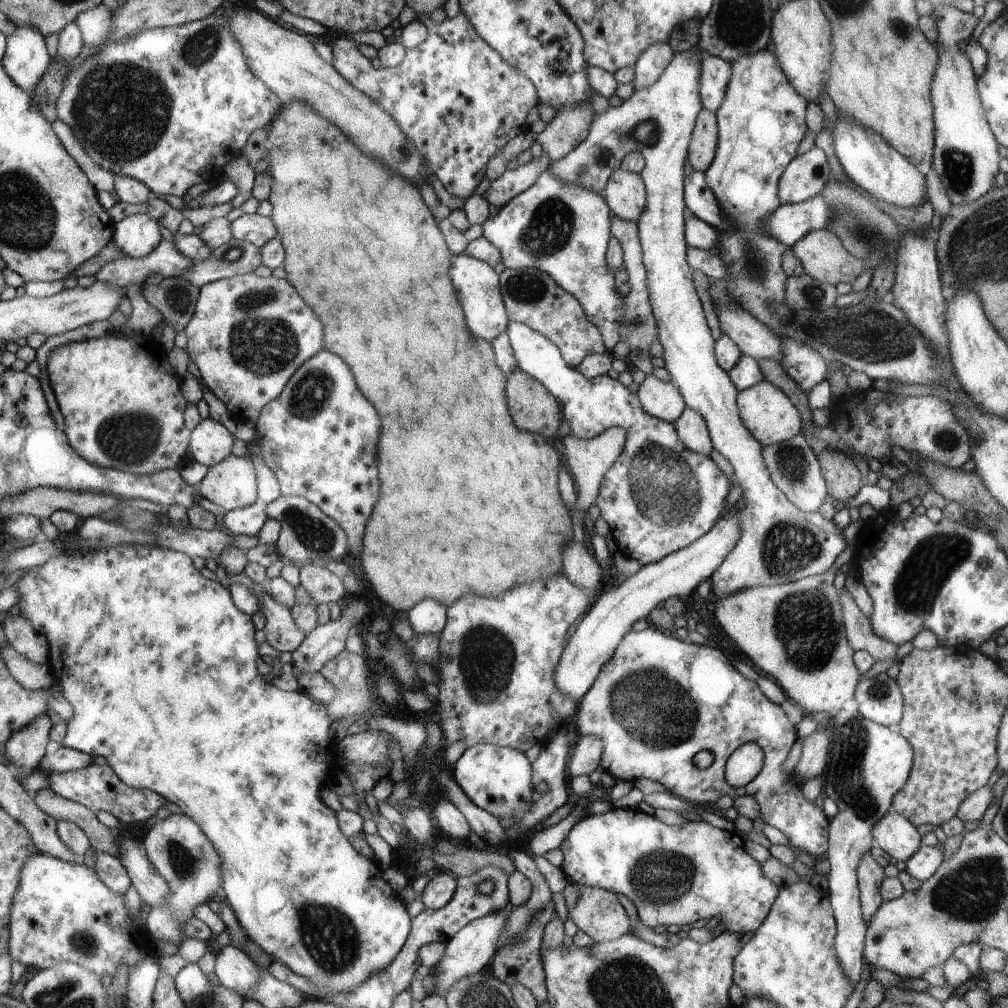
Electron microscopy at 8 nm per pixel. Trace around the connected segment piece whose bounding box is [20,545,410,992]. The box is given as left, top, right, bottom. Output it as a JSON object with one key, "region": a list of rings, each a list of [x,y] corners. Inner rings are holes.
{"region":[[[123,545],[117,548],[110,548],[106,551],[93,551],[90,553],[81,553],[75,555],[74,558],[67,558],[63,554],[57,558],[52,558],[43,566],[32,569],[28,572],[24,578],[21,579],[21,590],[22,590],[22,603],[20,604],[22,617],[25,617],[33,626],[36,631],[40,631],[41,634],[47,639],[50,646],[50,664],[53,668],[54,678],[56,681],[56,687],[63,698],[68,700],[68,703],[75,709],[74,717],[66,722],[67,732],[65,738],[61,741],[61,747],[69,747],[73,750],[81,751],[82,753],[92,756],[103,756],[107,764],[113,769],[113,772],[121,778],[122,782],[134,789],[147,789],[156,792],[159,796],[165,798],[166,801],[170,801],[176,806],[182,809],[182,812],[186,817],[189,817],[192,821],[196,821],[204,834],[213,842],[217,848],[217,852],[221,856],[221,868],[222,868],[222,880],[220,892],[227,901],[227,904],[232,908],[234,915],[236,916],[239,926],[243,929],[246,938],[252,940],[260,949],[263,949],[272,959],[278,960],[279,963],[287,965],[293,972],[300,974],[301,976],[307,977],[312,980],[314,984],[319,987],[324,987],[327,991],[347,992],[353,991],[358,984],[364,983],[374,972],[385,970],[402,951],[408,940],[408,932],[410,932],[410,916],[406,912],[406,906],[404,902],[394,896],[394,890],[390,886],[386,886],[386,881],[378,880],[382,877],[383,868],[380,868],[378,862],[374,862],[374,859],[366,858],[362,854],[358,854],[352,844],[348,842],[348,838],[340,832],[339,823],[336,819],[336,812],[330,809],[324,801],[321,800],[321,792],[324,791],[324,786],[330,784],[331,779],[338,775],[341,770],[335,765],[330,766],[326,764],[326,760],[330,757],[330,744],[332,744],[332,738],[330,738],[330,712],[326,712],[324,704],[321,704],[318,700],[314,700],[305,696],[302,692],[284,692],[280,688],[276,688],[271,682],[266,682],[264,676],[258,672],[258,644],[254,640],[254,634],[256,634],[256,628],[252,624],[252,618],[248,614],[241,610],[236,602],[233,601],[232,594],[222,586],[219,582],[208,580],[200,574],[192,563],[192,558],[188,557],[185,553],[174,551],[173,549],[161,548],[158,545]]]}

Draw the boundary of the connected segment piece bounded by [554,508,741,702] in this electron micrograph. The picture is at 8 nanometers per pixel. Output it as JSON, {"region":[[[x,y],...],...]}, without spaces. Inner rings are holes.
{"region":[[[733,508],[727,516],[718,520],[717,527],[697,542],[666,556],[658,563],[643,566],[634,576],[626,578],[618,588],[603,590],[593,608],[579,622],[561,656],[554,676],[558,690],[579,702],[593,688],[602,668],[613,658],[624,636],[632,630],[634,622],[640,618],[648,619],[653,609],[664,604],[667,599],[686,598],[696,591],[723,564],[740,538],[741,514]]]}

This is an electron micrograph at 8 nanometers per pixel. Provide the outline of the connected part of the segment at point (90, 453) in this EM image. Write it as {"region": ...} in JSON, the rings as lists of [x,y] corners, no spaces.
{"region":[[[111,333],[103,338],[83,339],[81,342],[64,344],[54,348],[48,354],[48,368],[46,370],[48,370],[50,385],[55,391],[58,407],[64,417],[65,430],[63,432],[72,448],[89,464],[94,464],[101,468],[117,469],[134,475],[150,475],[167,469],[178,469],[185,463],[189,440],[192,438],[192,432],[186,429],[184,423],[186,400],[180,394],[180,382],[174,376],[174,370],[172,370],[170,362],[164,356],[166,356],[164,348],[160,346],[158,340],[152,338],[152,334],[124,335],[120,333]]]}

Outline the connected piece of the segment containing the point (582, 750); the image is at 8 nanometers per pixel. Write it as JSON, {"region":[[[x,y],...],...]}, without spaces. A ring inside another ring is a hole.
{"region":[[[578,738],[573,747],[567,765],[568,772],[572,777],[590,775],[600,769],[603,747],[599,739]]]}

